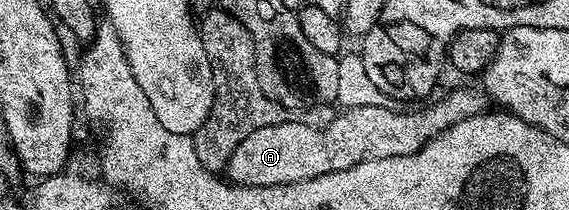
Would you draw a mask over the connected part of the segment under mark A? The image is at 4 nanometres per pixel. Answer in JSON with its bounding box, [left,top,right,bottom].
[227,87,487,188]

